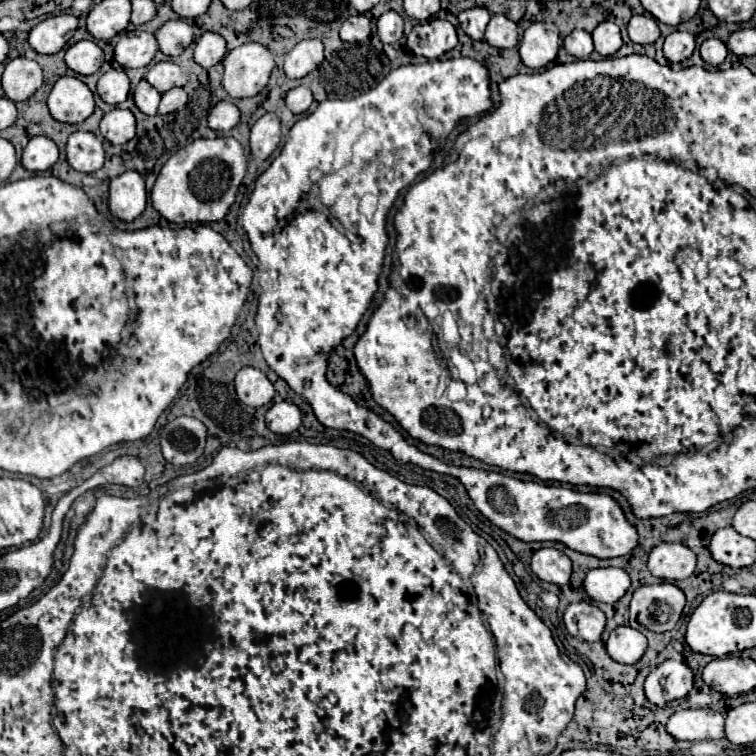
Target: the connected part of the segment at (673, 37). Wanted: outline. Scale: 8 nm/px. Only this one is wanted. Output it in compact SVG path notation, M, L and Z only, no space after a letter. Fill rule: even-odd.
M674 31L664 39L664 57L670 63L680 63L692 55L694 47L694 37L688 31Z

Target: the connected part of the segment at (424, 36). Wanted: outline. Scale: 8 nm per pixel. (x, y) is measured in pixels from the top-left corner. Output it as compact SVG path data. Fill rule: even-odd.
M432 19L416 25L408 35L408 47L426 59L438 59L458 43L456 29L450 21Z

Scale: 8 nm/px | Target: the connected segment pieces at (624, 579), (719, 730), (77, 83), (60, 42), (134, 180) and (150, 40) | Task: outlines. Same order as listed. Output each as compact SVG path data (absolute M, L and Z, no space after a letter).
M606 567L590 569L584 577L584 591L590 599L600 603L616 603L630 587L630 577L624 569Z
M684 709L676 711L666 729L672 737L682 741L722 739L724 737L724 715L712 709Z
M60 77L48 95L48 109L56 121L82 123L94 111L94 95L84 81Z
M56 15L38 23L28 37L28 43L34 51L42 55L58 53L78 29L78 19L74 15Z
M126 171L110 181L110 211L122 221L134 221L146 207L146 185L138 171Z
M134 29L134 31L124 31L120 35L114 49L114 59L122 67L138 69L138 67L146 67L154 59L156 51L158 51L158 43L154 35L144 29Z

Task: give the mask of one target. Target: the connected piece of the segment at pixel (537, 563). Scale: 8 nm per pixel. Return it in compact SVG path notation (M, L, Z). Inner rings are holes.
M546 547L546 549L538 549L532 555L532 571L536 573L536 577L540 577L542 581L548 583L556 583L556 585L566 585L572 573L572 563L570 559L554 549L554 547Z

